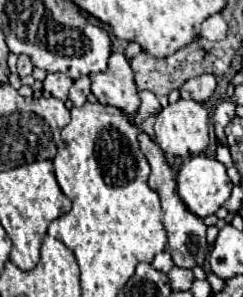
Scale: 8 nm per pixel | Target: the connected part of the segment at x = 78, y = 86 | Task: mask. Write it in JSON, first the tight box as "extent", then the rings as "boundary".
{"extent":[69,76,91,106],"boundary":[[[81,76],[79,80],[73,82],[71,90],[69,90],[69,100],[75,104],[75,106],[83,106],[87,102],[87,96],[89,96],[89,86],[91,86],[91,80],[89,76]]]}

